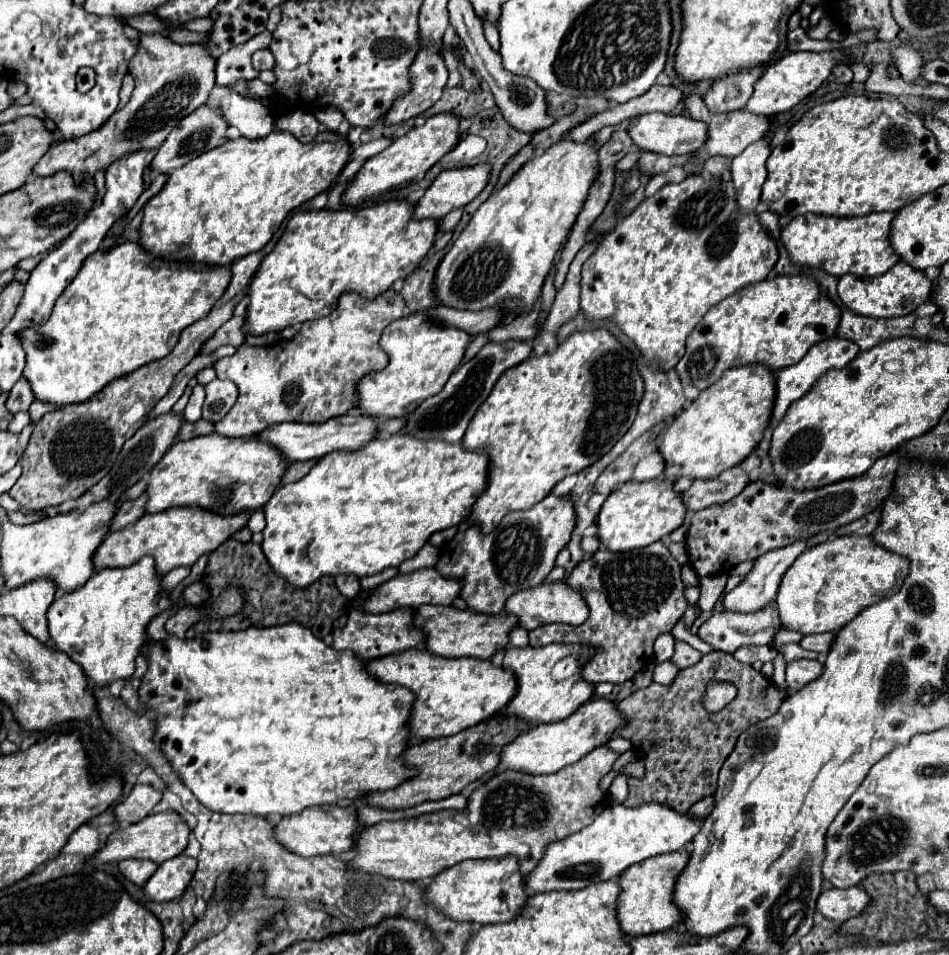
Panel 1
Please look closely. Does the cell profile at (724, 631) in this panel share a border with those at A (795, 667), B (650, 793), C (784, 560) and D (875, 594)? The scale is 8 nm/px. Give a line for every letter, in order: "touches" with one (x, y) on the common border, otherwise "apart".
A: apart
B: touches (724, 651)
C: touches (749, 612)
D: touches (778, 615)

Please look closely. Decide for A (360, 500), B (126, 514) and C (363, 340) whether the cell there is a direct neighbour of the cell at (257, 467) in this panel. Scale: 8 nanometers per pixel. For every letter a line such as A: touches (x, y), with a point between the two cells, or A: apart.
A: touches (270, 497)
B: touches (145, 503)
C: touches (234, 437)

